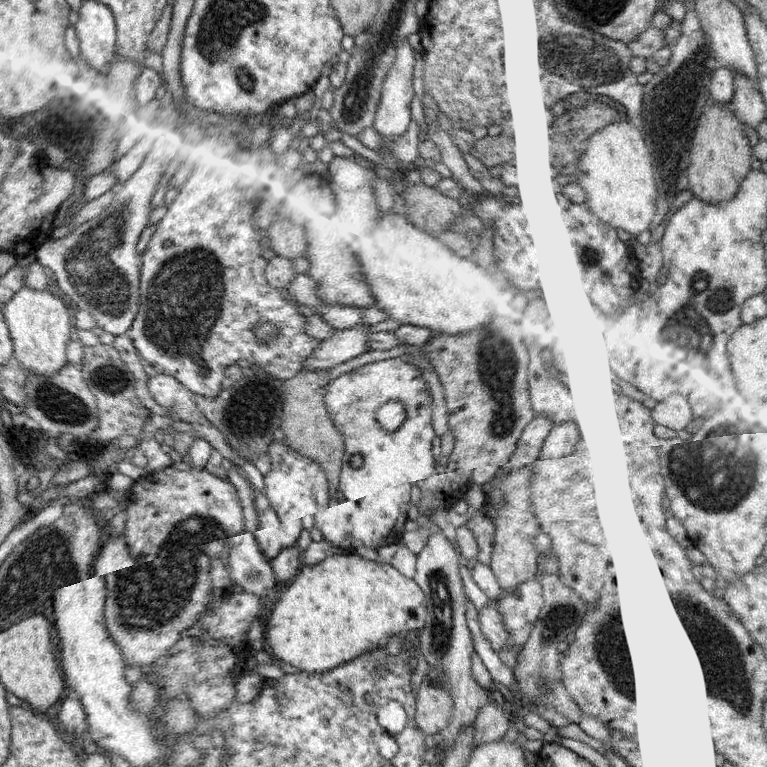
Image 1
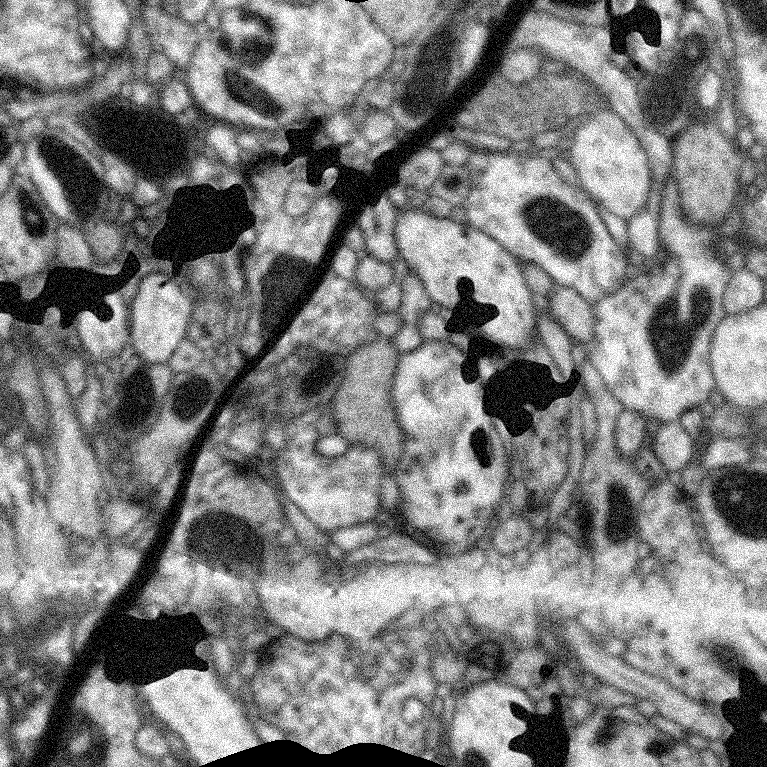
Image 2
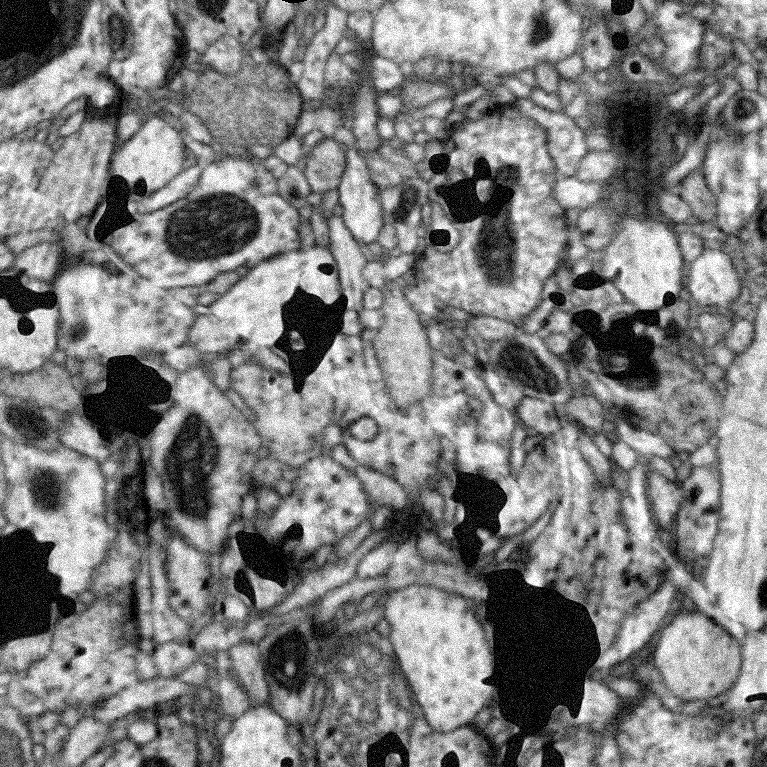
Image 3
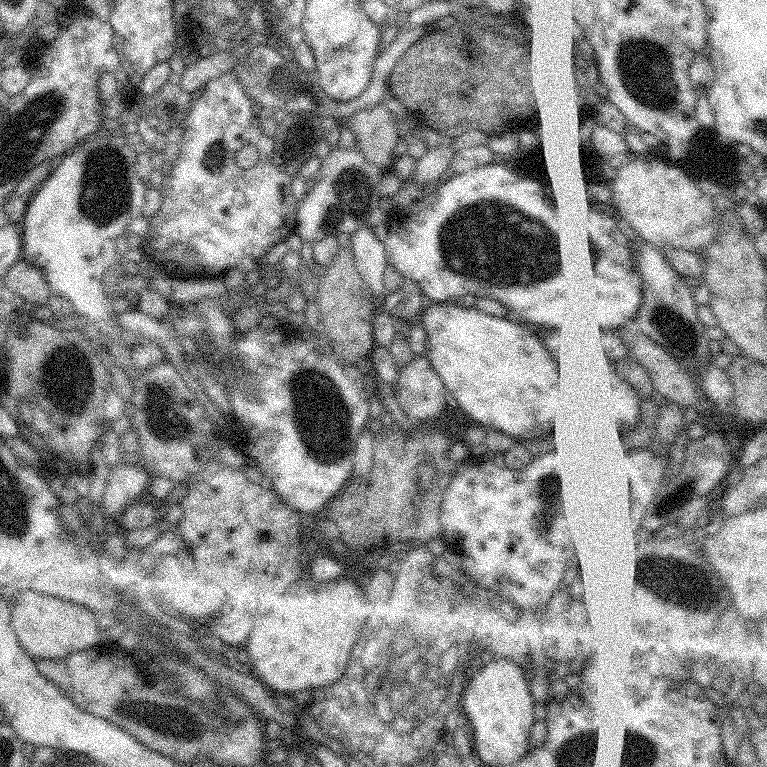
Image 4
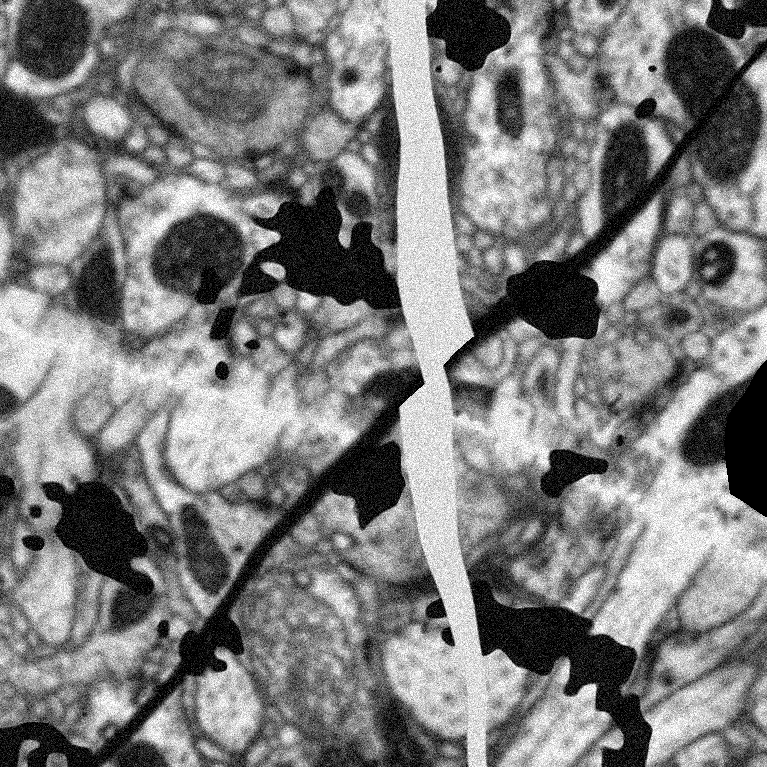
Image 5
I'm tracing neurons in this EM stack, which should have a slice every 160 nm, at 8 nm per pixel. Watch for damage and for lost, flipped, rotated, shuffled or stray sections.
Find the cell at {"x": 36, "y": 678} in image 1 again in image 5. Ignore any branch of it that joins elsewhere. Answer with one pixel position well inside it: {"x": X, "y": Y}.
{"x": 726, "y": 585}

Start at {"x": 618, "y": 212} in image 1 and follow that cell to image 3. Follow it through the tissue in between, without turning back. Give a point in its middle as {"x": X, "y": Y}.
{"x": 156, "y": 154}

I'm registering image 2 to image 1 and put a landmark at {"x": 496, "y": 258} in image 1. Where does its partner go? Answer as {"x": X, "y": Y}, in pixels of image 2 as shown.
{"x": 484, "y": 217}

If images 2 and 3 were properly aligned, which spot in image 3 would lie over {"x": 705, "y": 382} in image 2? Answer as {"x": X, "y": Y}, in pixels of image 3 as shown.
{"x": 66, "y": 355}

